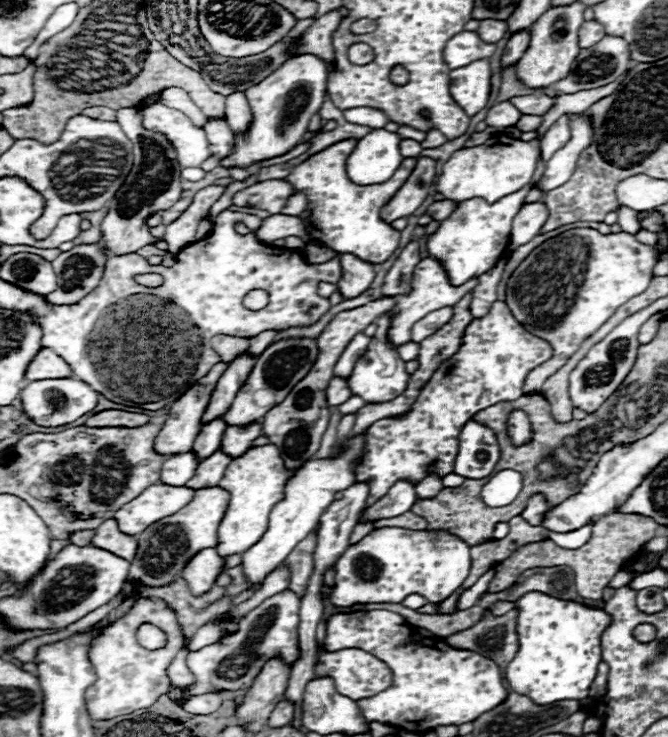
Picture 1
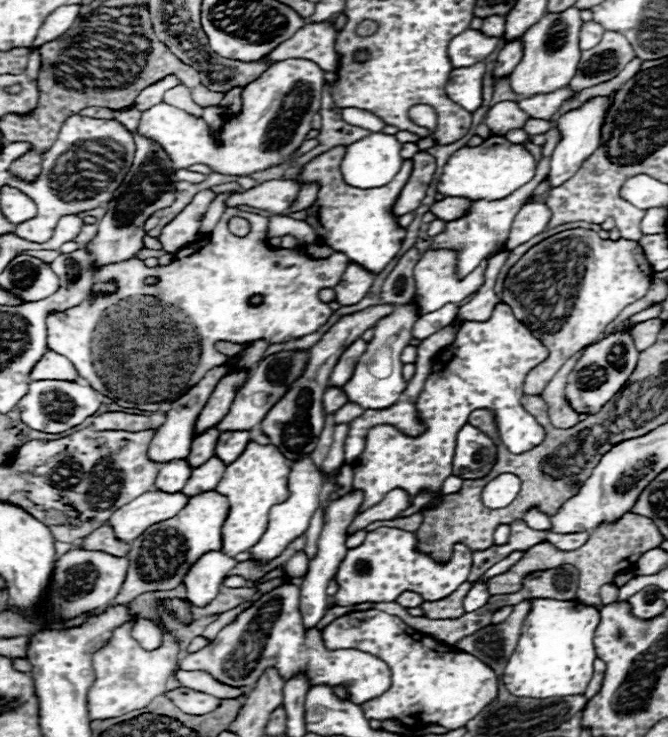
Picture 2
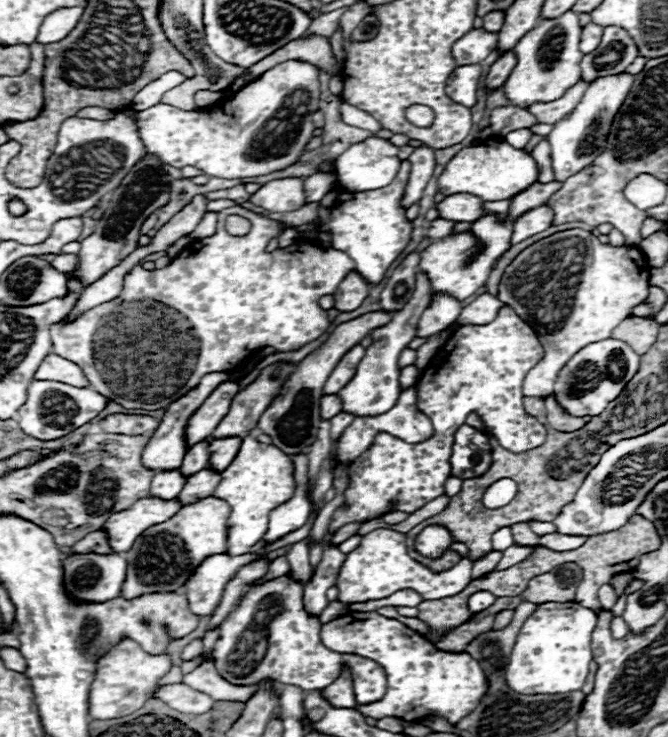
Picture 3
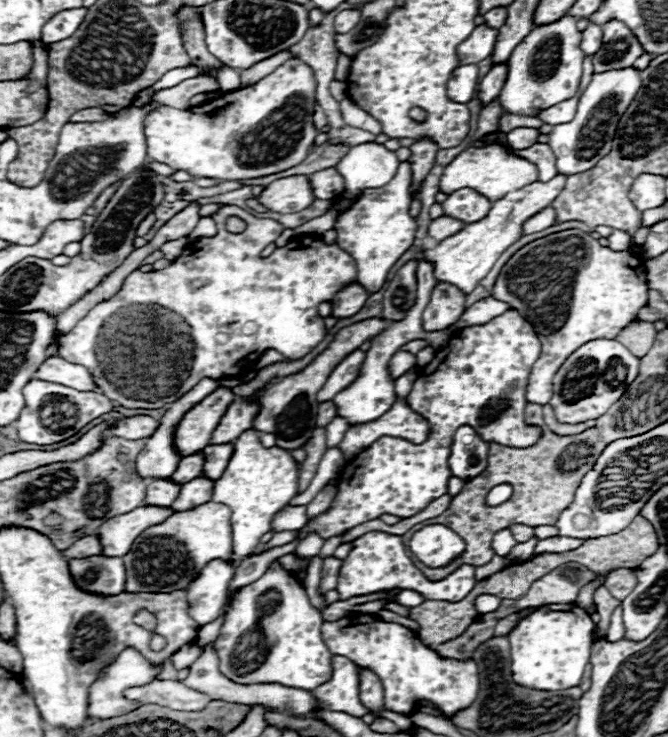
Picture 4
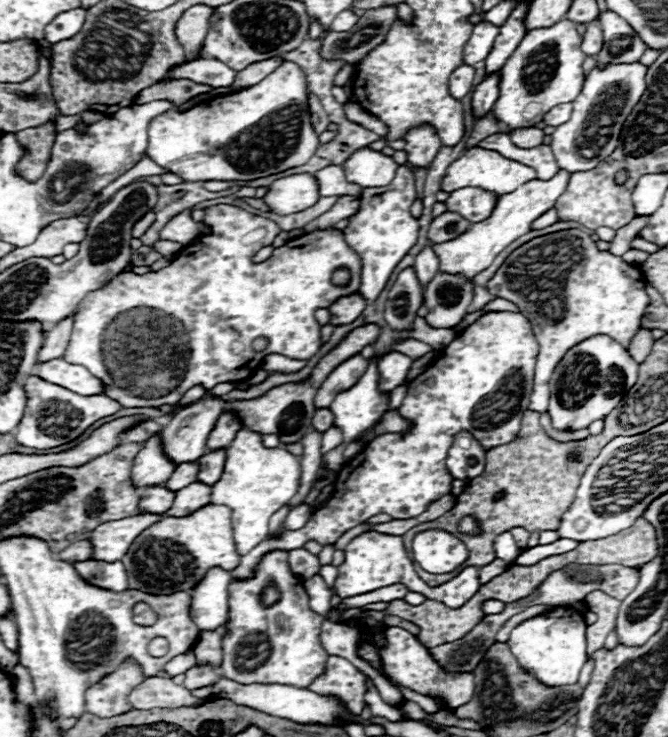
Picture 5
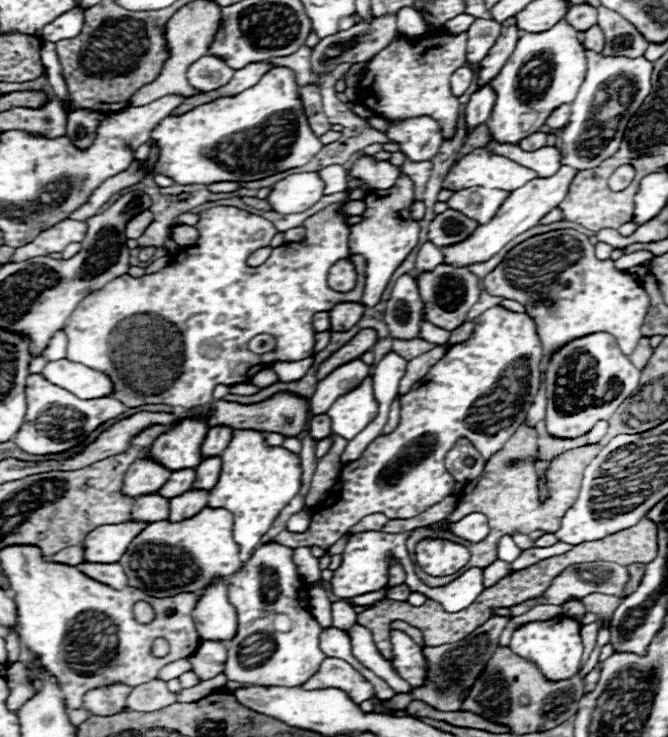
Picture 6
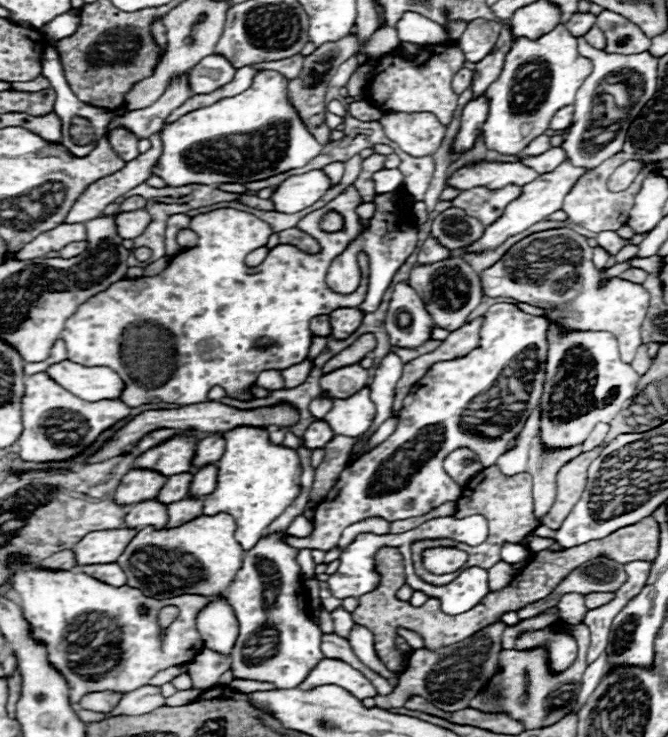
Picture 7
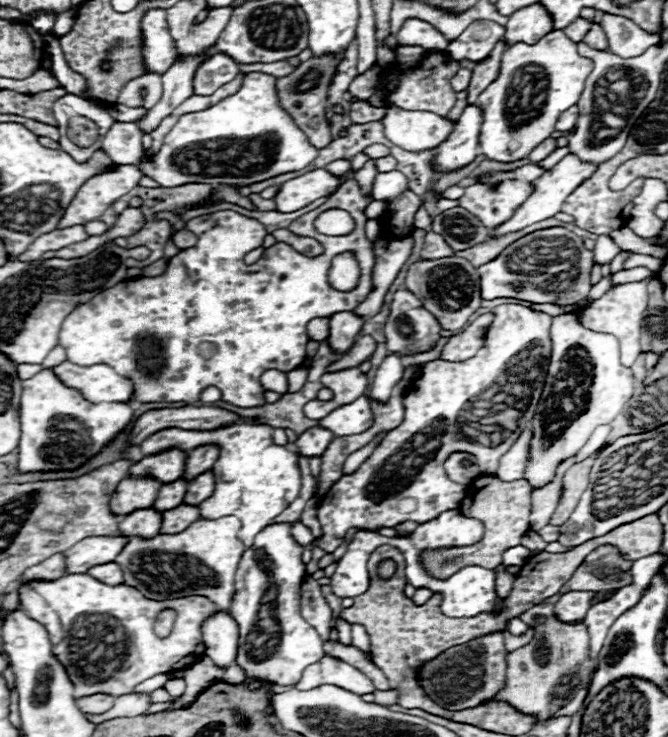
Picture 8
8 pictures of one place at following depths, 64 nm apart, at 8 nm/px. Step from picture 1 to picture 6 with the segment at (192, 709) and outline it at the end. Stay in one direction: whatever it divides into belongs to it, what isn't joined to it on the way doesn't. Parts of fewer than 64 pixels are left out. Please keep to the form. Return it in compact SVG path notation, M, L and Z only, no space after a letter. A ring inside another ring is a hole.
M154 678L146 684L136 686L130 692L130 696L126 700L126 710L154 712L154 710L160 710L160 708L176 704L176 702L178 702L178 692L170 692L166 680Z

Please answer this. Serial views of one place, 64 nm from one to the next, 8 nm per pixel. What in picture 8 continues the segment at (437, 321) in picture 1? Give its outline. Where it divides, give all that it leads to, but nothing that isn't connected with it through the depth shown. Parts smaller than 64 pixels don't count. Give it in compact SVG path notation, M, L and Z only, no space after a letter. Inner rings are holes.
M440 258L440 260L420 260L414 262L406 276L406 288L414 292L424 308L436 316L444 330L458 332L468 324L468 318L480 308L480 276L478 270L464 258Z

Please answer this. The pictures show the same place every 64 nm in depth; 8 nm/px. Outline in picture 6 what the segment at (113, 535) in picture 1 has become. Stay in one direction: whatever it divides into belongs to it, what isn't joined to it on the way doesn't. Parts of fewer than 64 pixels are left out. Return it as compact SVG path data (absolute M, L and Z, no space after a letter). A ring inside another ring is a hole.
M82 544L74 546L74 548L64 548L62 552L50 556L52 562L62 562L62 564L68 564L68 566L76 566L80 562L84 562L84 548Z

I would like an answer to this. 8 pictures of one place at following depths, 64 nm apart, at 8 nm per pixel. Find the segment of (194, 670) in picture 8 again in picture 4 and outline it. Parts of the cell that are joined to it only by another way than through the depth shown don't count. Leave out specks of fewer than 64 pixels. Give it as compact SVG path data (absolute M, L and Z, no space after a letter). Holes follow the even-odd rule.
M222 614L218 620L214 620L214 622L206 624L206 626L202 626L200 632L198 632L198 640L196 640L196 642L198 642L200 646L206 646L208 642L214 642L214 640L218 638L218 634L220 634L222 620L224 620L224 614Z

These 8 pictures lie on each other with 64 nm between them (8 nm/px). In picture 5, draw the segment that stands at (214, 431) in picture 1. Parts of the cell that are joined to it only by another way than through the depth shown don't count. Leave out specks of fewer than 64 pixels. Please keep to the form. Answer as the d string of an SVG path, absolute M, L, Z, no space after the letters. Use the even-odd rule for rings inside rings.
M198 462L178 464L178 466L176 466L176 470L174 470L174 474L170 476L170 480L166 482L166 488L174 490L174 492L178 492L180 488L184 488L184 486L188 486L188 484L196 482L196 478L198 478L198 470L200 470Z

